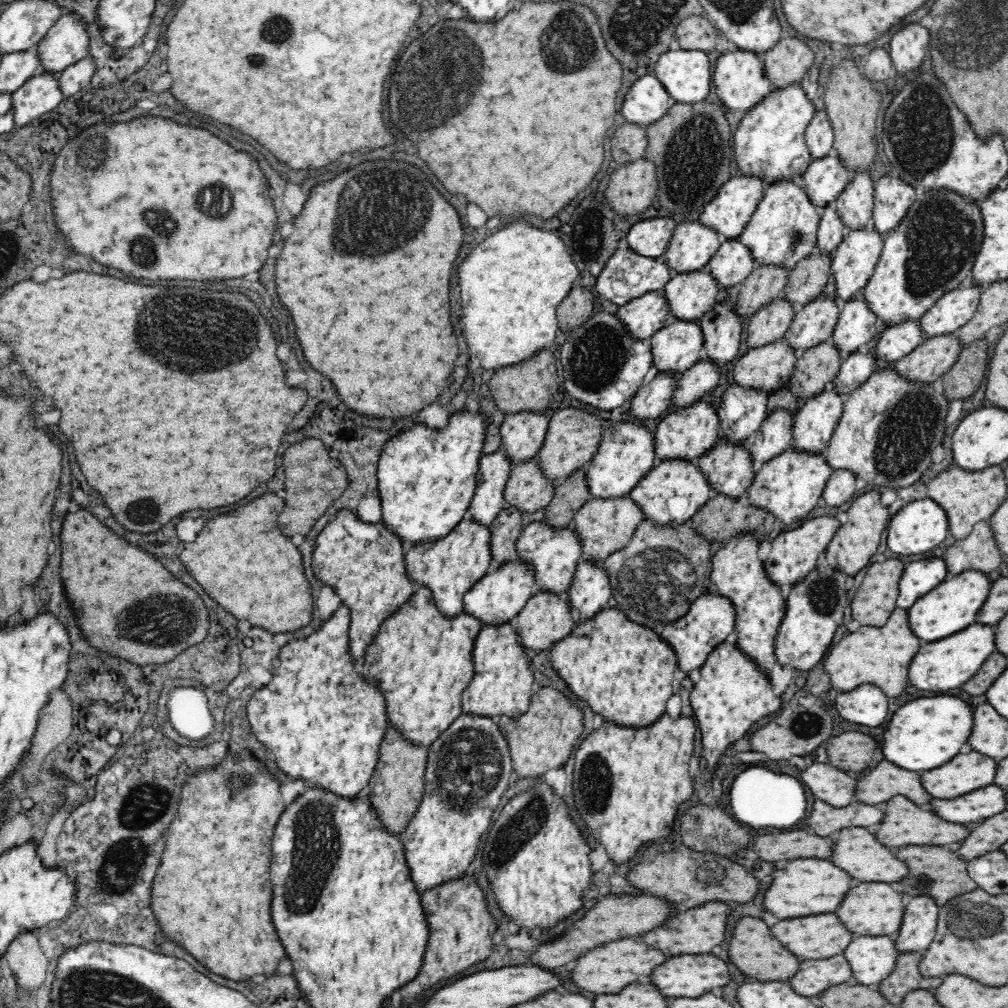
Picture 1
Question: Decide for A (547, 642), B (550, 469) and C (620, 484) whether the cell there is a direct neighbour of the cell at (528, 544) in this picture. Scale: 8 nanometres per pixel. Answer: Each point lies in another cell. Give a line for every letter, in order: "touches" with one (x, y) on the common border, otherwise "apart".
A: touches (552, 593)
B: apart
C: apart

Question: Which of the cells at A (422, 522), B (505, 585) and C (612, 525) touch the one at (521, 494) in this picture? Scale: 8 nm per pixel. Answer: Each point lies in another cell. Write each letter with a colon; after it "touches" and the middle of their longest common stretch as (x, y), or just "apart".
A: apart
B: apart
C: apart

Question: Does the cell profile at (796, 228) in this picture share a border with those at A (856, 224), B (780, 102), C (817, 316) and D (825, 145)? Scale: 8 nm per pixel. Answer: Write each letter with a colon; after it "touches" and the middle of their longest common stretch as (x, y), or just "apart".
A: apart
B: touches (778, 182)
C: apart
D: apart

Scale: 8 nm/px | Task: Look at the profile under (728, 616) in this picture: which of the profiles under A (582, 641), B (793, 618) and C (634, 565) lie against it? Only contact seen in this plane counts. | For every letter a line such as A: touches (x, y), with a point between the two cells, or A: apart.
A: touches (671, 649)
B: apart
C: touches (688, 610)

